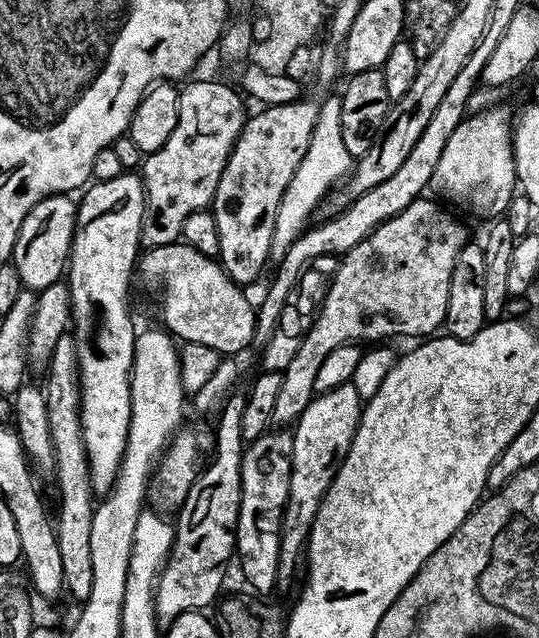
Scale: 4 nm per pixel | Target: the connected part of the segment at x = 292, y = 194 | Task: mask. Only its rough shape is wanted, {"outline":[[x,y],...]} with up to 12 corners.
{"outline":[[339,97],[321,101],[310,148],[278,204],[272,249],[287,250],[354,160]]}

